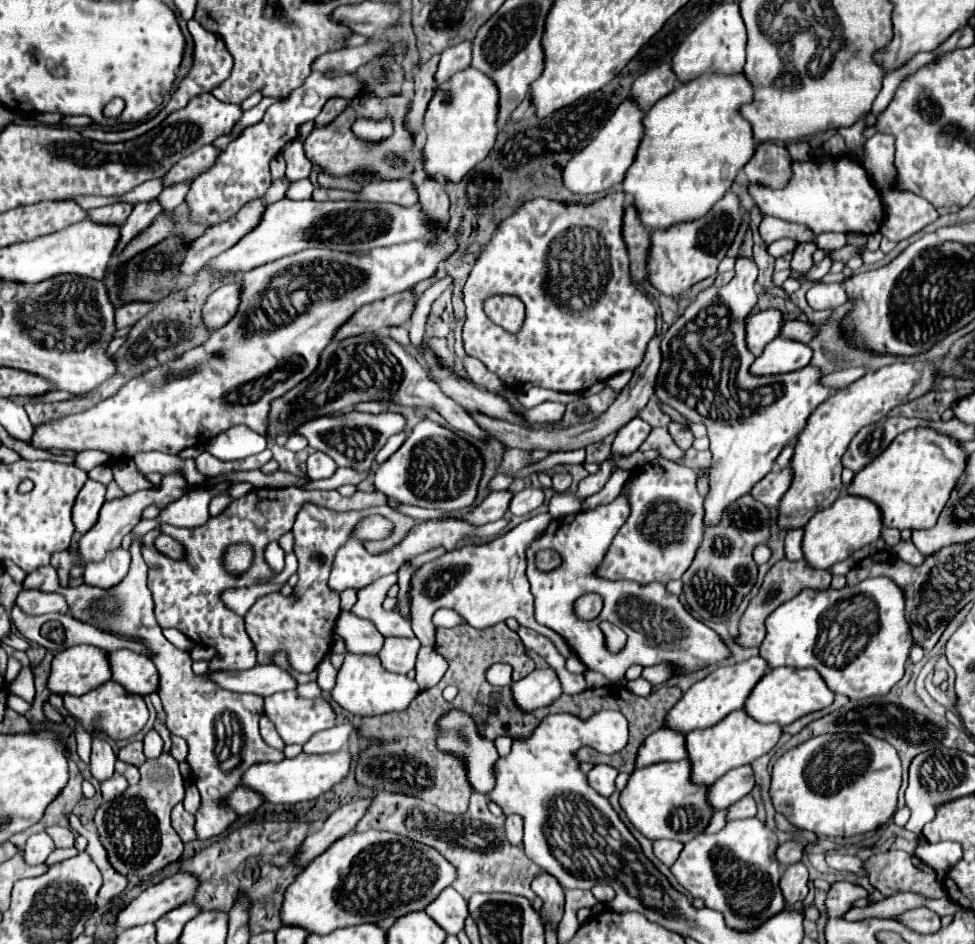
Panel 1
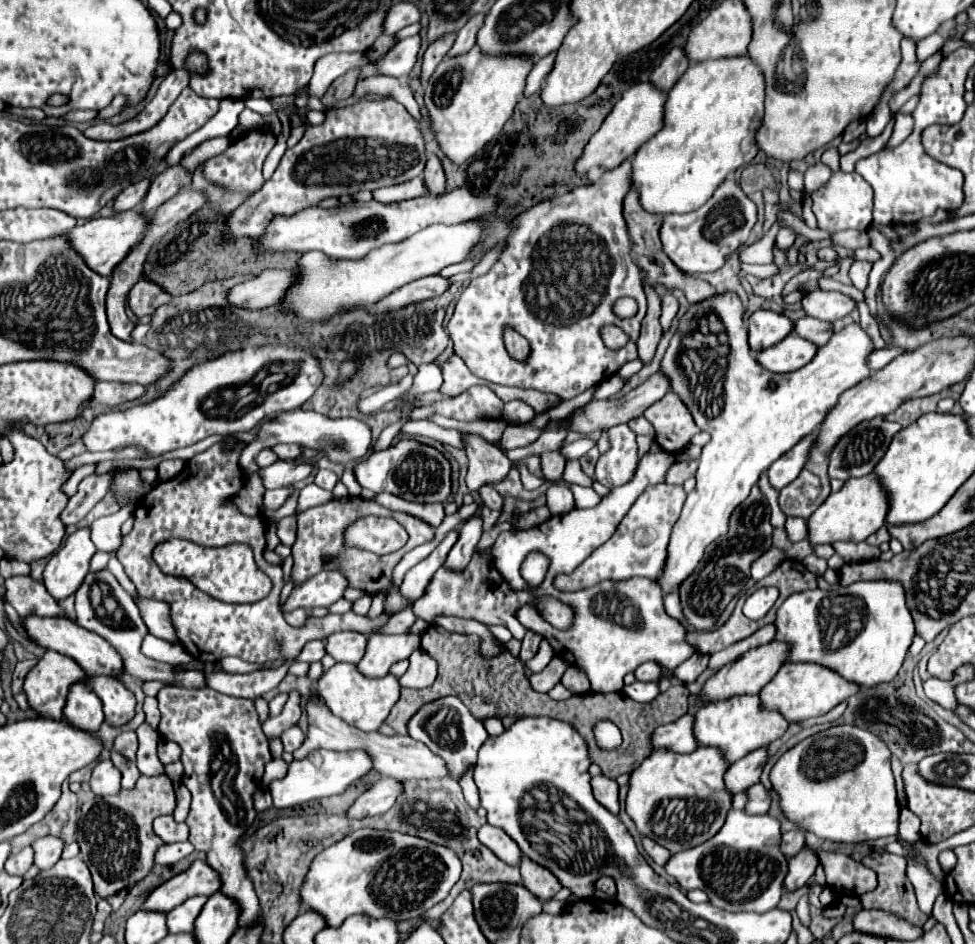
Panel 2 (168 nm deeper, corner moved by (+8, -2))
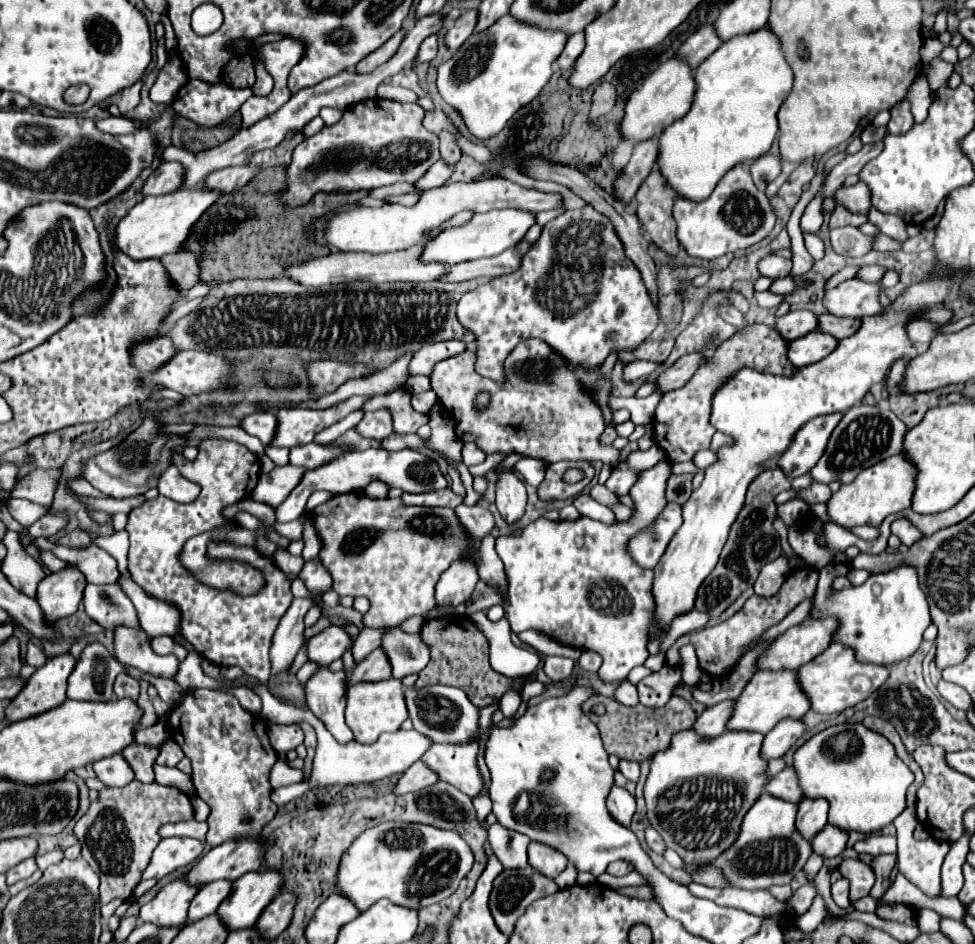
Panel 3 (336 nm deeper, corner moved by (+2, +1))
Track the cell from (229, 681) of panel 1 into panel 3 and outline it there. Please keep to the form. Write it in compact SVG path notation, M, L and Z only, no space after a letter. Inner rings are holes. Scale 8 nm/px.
M86 584L84 606L88 616L108 630L114 630L118 624L138 628L136 610L118 584Z

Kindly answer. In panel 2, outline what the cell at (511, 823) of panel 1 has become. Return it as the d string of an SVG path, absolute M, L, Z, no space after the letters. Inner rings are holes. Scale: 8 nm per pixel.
M484 825L478 831L478 839L492 851L496 853L504 863L508 865L518 865L520 863L520 849L516 845L516 841L512 837L508 837L502 829L492 827L492 825Z

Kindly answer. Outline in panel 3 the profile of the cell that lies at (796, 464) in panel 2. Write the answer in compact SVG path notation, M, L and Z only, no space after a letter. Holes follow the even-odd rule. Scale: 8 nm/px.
M840 412L832 416L816 416L816 420L808 420L808 424L804 424L804 428L796 432L792 444L788 446L788 452L784 452L784 456L780 456L778 460L778 466L788 478L810 472L812 464L816 464L816 460L820 460L820 456L824 454L824 444L828 442L828 436L832 434L832 428L836 428L840 418Z

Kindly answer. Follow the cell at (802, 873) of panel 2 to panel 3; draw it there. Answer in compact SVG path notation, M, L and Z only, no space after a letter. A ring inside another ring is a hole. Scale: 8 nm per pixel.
M826 824L824 830L820 830L812 838L812 848L816 854L822 854L824 858L834 858L842 854L848 842L848 832L844 828L836 828L834 824Z

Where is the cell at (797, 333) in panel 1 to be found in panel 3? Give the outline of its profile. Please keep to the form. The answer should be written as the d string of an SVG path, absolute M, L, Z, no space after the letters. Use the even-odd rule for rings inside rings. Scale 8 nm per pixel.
M822 314L818 328L822 332L828 332L828 334L836 336L838 340L842 340L846 336L852 336L860 328L860 320L858 318L838 318L838 316L832 316L832 314Z

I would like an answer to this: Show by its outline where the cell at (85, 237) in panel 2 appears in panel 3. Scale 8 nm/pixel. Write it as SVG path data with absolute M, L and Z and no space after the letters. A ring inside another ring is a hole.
M204 182L196 188L180 188L172 194L164 196L146 196L138 202L126 218L122 218L116 226L116 246L134 260L160 258L170 252L180 252L184 242L188 240L196 220L220 198L220 192L214 188L206 188Z

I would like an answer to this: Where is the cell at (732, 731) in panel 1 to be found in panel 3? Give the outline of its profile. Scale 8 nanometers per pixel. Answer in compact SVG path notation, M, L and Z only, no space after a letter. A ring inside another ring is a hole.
M758 670L746 684L742 696L736 700L732 718L728 720L728 730L748 730L768 734L782 718L800 718L810 710L810 700L798 682L798 670Z

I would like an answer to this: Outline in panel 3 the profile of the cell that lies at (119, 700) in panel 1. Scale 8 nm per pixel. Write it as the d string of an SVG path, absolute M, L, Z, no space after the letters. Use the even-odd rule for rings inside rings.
M118 674L116 682L114 682L114 694L116 694L116 698L136 700L138 694L140 694L140 682L130 678L128 674Z

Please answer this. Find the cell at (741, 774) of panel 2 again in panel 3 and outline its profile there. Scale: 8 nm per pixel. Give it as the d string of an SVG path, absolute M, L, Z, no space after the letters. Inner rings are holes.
M802 718L780 720L780 724L776 724L776 728L772 728L772 732L768 732L764 738L762 744L764 758L766 760L782 758L804 732L806 732L806 724Z

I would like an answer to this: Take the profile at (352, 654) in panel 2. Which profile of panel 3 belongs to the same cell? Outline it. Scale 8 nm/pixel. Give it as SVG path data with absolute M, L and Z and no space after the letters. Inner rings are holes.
M328 626L306 642L308 662L316 662L318 666L328 666L336 658L342 658L344 650L348 650L350 646L352 638L342 628Z

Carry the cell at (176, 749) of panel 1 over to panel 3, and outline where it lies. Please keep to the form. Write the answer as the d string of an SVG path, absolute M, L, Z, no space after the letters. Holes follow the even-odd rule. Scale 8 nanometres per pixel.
M166 740L166 744L164 744L162 750L160 750L160 756L158 756L156 764L162 764L162 766L176 766L182 758L184 758L182 748L180 748L174 740Z

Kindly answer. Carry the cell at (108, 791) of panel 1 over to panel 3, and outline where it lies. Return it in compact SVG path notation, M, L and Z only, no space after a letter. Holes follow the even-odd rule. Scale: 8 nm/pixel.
M114 754L104 760L98 760L98 762L94 762L92 768L104 786L122 788L122 786L130 784L134 778L134 770L130 768L130 764L124 760L122 754Z

